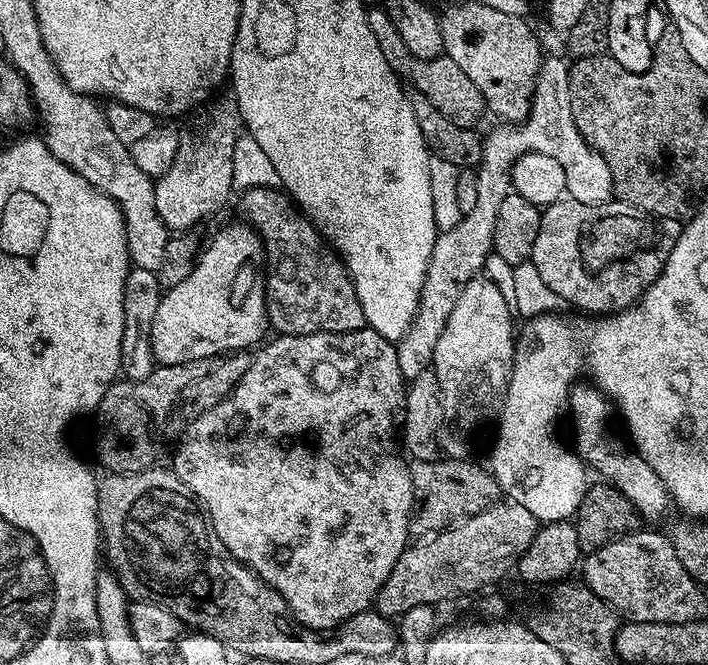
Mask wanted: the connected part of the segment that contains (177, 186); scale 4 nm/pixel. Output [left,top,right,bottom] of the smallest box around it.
[154,94,242,233]

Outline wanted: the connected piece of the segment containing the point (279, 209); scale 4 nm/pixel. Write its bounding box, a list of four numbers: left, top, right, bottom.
[239,190,365,336]

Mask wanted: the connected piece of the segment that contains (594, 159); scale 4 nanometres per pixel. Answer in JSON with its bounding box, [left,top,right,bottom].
[395,56,614,382]

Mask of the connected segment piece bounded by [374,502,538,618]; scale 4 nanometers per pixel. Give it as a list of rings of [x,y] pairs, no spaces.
[[[501,502],[501,503],[498,503],[498,504],[494,505],[493,508],[487,508],[487,510],[485,512],[483,512],[482,514],[478,514],[477,516],[471,516],[468,520],[462,520],[462,521],[460,521],[459,524],[453,524],[452,527],[444,529],[443,532],[435,533],[435,535],[433,535],[431,538],[425,539],[423,542],[413,543],[411,546],[404,549],[404,552],[402,553],[402,555],[400,555],[400,557],[398,558],[398,562],[394,566],[394,570],[390,574],[390,578],[386,578],[386,582],[382,586],[382,590],[380,591],[380,593],[377,594],[377,596],[375,598],[375,601],[374,601],[375,611],[378,611],[381,614],[383,614],[383,616],[386,616],[386,617],[389,617],[389,618],[398,618],[406,610],[414,610],[414,606],[422,606],[423,604],[431,604],[433,606],[440,606],[440,603],[442,603],[443,600],[456,600],[456,599],[459,598],[459,596],[468,596],[468,595],[470,595],[471,592],[480,592],[481,591],[480,593],[483,593],[485,590],[488,590],[488,589],[483,590],[483,588],[490,587],[491,584],[495,582],[495,580],[502,579],[503,576],[506,575],[507,572],[511,570],[511,568],[512,568],[512,571],[513,571],[513,569],[515,569],[517,567],[517,565],[519,565],[520,555],[522,555],[522,553],[524,553],[524,551],[526,550],[526,546],[530,546],[530,542],[534,542],[534,538],[536,537],[537,527],[538,527],[538,521],[536,519],[536,516],[534,514],[530,514],[530,510],[526,510],[526,506],[518,506],[514,502]]]

